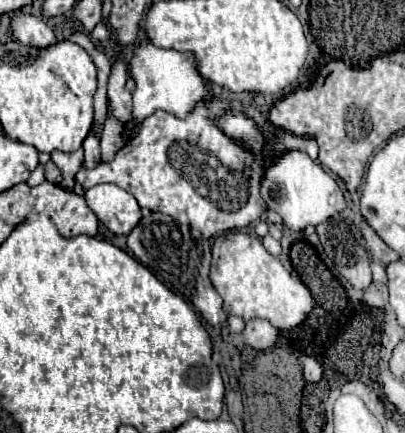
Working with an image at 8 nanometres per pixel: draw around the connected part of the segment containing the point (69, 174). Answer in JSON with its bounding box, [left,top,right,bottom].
[51,149,83,191]

